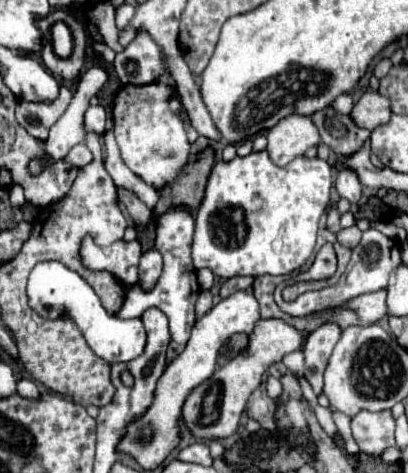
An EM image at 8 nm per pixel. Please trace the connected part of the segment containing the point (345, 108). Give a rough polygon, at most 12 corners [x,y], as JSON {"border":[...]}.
{"border":[[339,95],[333,109],[349,115],[353,109],[351,95]]}

